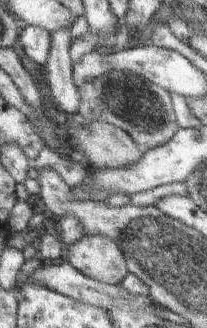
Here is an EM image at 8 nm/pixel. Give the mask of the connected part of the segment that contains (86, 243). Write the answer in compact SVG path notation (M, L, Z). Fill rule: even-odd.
M84 234L71 246L66 246L64 259L77 272L107 285L119 284L128 274L121 248L101 234Z

